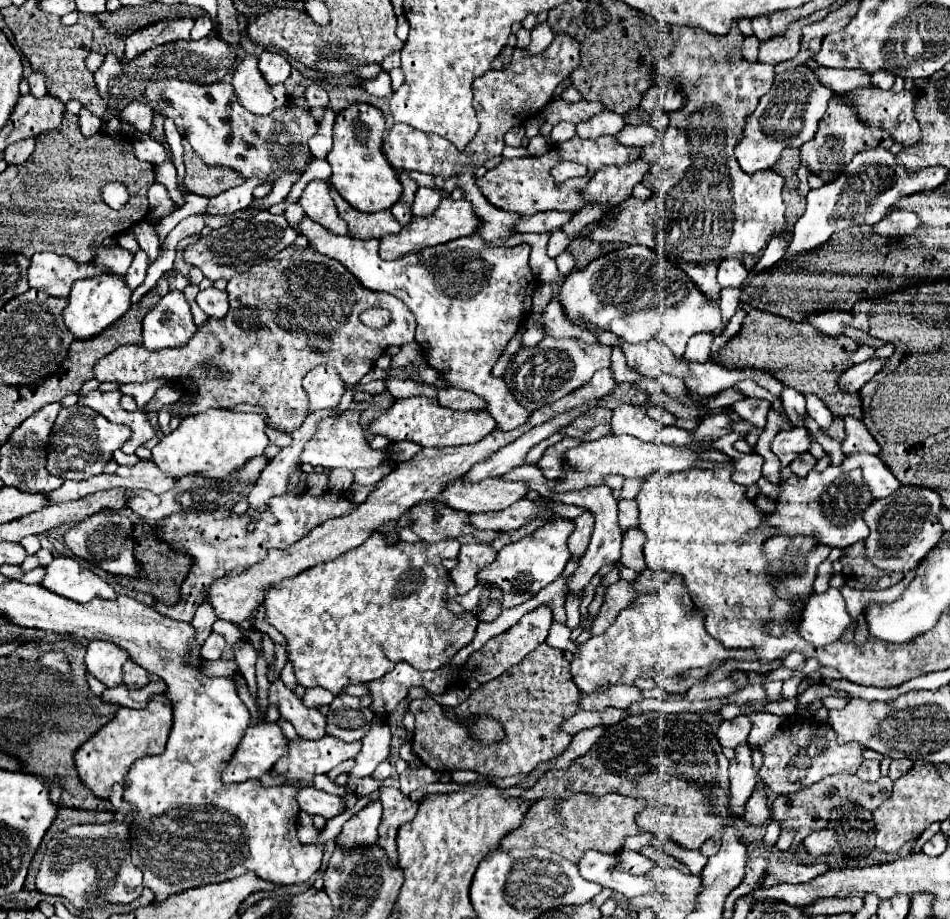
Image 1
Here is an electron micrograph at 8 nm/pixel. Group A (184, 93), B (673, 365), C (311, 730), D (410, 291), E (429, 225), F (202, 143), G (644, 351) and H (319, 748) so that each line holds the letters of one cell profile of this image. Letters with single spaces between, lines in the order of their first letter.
A F
B G
C
D
E
H

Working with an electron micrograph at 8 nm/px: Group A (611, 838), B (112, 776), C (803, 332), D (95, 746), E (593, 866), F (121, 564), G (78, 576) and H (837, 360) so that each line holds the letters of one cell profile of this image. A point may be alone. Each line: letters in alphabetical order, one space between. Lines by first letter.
A
B D
C H
E
F
G

